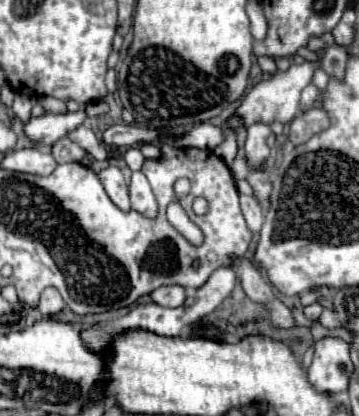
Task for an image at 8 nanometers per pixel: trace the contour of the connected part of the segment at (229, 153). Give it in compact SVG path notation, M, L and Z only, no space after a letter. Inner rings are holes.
M224 126L224 142L214 148L214 154L216 154L220 160L224 160L228 166L236 160L238 142L236 142L236 134L232 134L232 128Z

